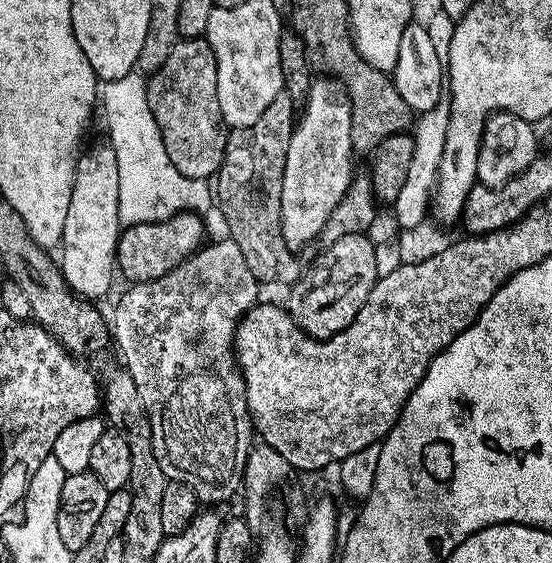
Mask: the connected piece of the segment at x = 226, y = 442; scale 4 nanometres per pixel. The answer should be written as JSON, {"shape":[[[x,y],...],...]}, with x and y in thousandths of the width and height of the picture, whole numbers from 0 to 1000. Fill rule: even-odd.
{"shape":[[[402,419],[397,430],[384,430],[368,435],[366,442],[355,446],[341,462],[333,462],[324,472],[312,476],[312,483],[274,501],[246,501],[230,506],[221,531],[207,544],[207,572],[203,565],[203,607],[212,627],[214,622],[221,627],[219,648],[226,650],[228,659],[243,671],[246,696],[254,696],[254,710],[261,718],[264,737],[275,753],[275,796],[283,803],[283,817],[290,817],[290,831],[297,831],[303,851],[330,854],[348,867],[348,874],[355,877],[361,893],[366,895],[409,892],[424,876],[433,876],[438,870],[438,840],[446,835],[446,819],[457,790],[457,776],[453,778],[457,751],[446,716],[438,657],[431,652],[429,636],[424,634],[424,593],[431,588],[431,575],[442,560],[471,536],[471,529],[467,529],[471,503],[464,492],[457,490],[455,478],[449,476],[433,437],[415,419]]]}

